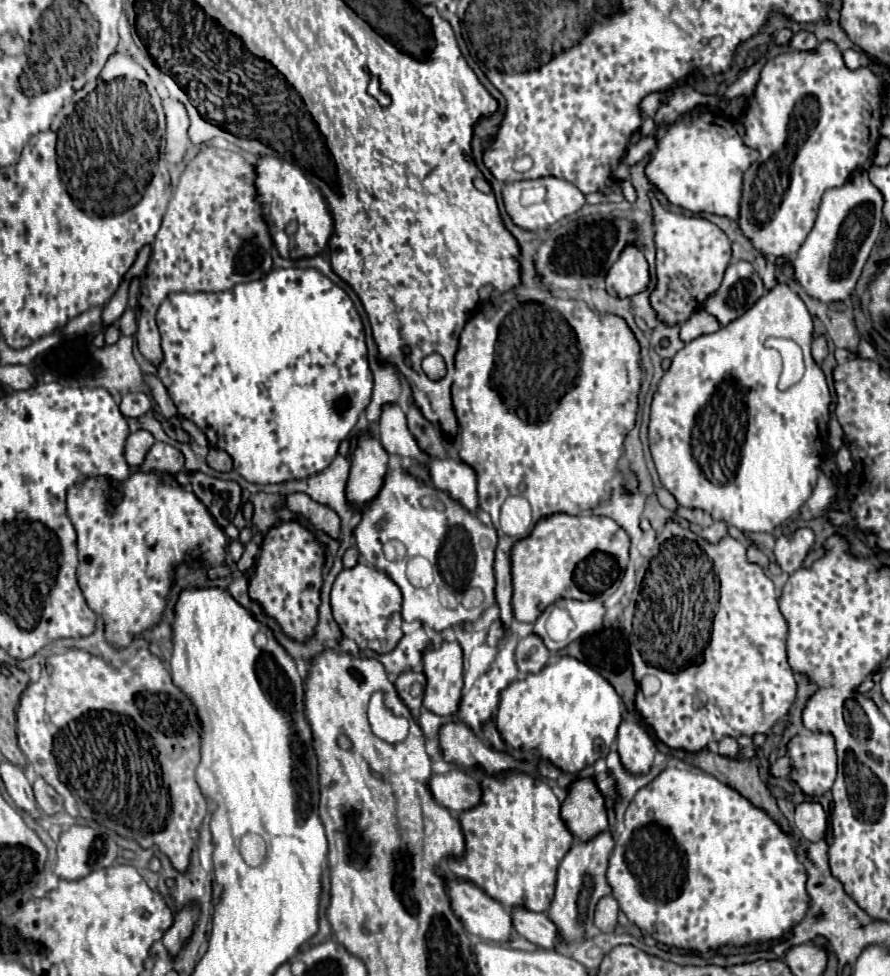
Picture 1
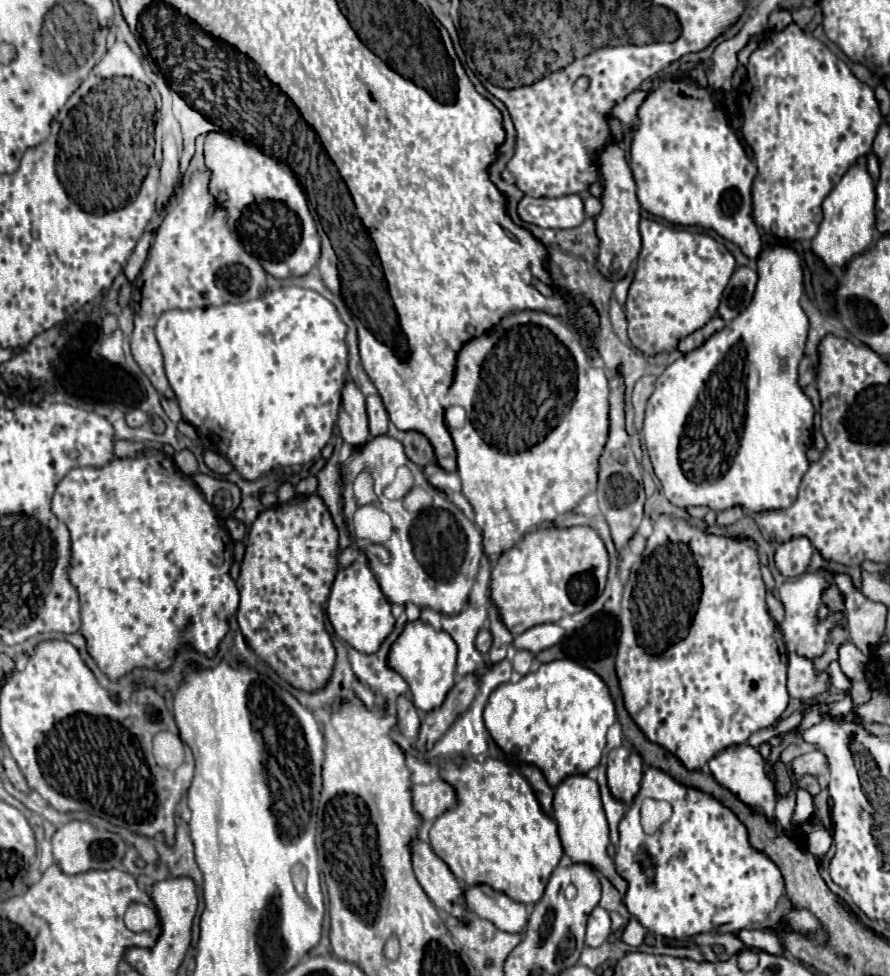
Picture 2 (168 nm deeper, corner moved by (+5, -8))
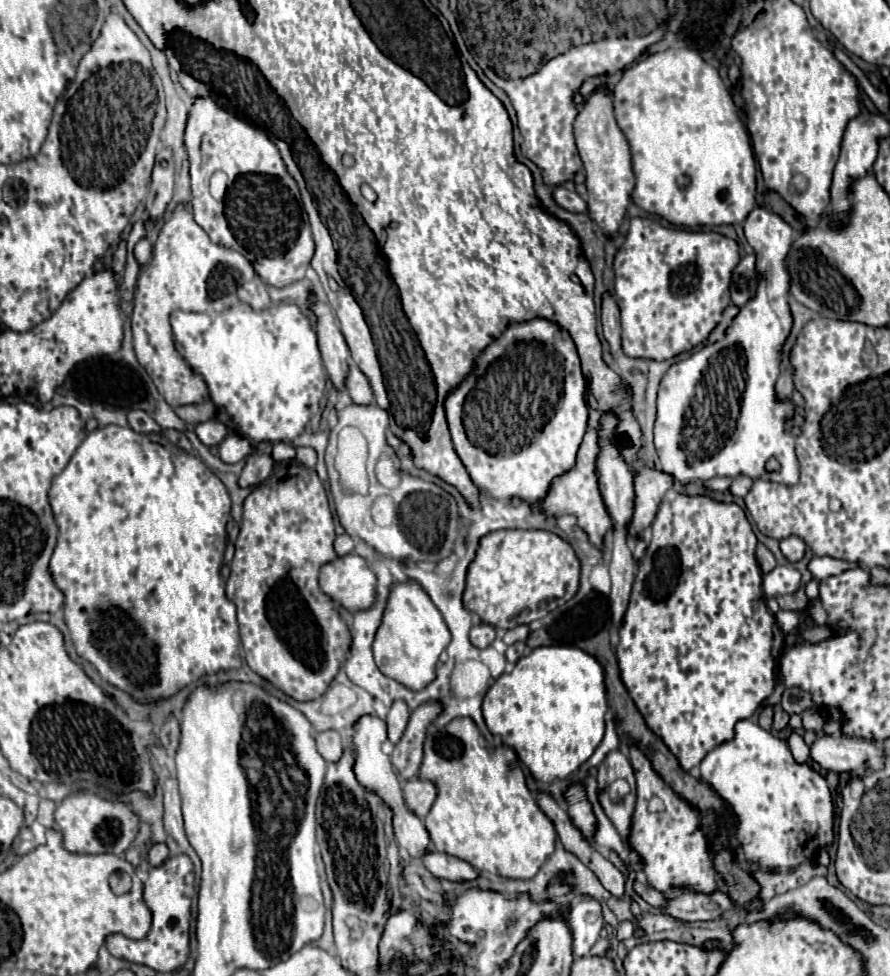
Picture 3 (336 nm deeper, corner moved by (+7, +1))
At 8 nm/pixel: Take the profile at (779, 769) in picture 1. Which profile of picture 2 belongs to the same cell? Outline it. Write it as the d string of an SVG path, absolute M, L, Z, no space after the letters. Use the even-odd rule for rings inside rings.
M814 750L810 754L798 756L788 764L790 772L794 772L794 776L804 776L804 774L826 774L828 772L828 764L826 758L820 750Z

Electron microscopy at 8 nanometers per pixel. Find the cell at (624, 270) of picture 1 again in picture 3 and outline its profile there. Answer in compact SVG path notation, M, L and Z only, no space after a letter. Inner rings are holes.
M598 87L590 97L584 99L584 107L578 111L574 121L574 135L578 153L586 169L590 217L598 223L604 235L614 237L624 221L626 207L630 203L630 193L634 189L634 173L630 163L630 147L624 133L616 125L610 91L606 87Z

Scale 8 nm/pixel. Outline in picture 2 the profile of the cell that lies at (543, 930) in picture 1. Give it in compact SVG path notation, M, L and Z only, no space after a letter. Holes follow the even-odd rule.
M490 886L466 888L466 904L472 914L490 920L502 932L522 934L528 926L526 906L492 890Z

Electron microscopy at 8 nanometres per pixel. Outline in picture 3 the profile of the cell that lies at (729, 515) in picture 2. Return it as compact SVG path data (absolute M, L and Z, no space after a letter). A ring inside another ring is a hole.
M734 477L732 487L730 487L730 493L732 493L732 495L740 495L740 497L744 497L744 495L748 493L750 487L752 487L750 477Z

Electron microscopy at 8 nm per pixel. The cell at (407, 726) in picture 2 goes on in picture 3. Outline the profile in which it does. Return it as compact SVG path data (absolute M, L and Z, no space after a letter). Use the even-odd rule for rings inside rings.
M394 701L394 705L390 707L388 715L386 715L386 723L388 723L388 739L396 745L408 725L410 719L410 711L406 707L404 701Z

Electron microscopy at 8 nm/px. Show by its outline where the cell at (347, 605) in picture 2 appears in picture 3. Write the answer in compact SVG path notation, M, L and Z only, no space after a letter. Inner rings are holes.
M354 553L338 557L320 569L320 589L350 611L368 609L376 597L376 575Z

